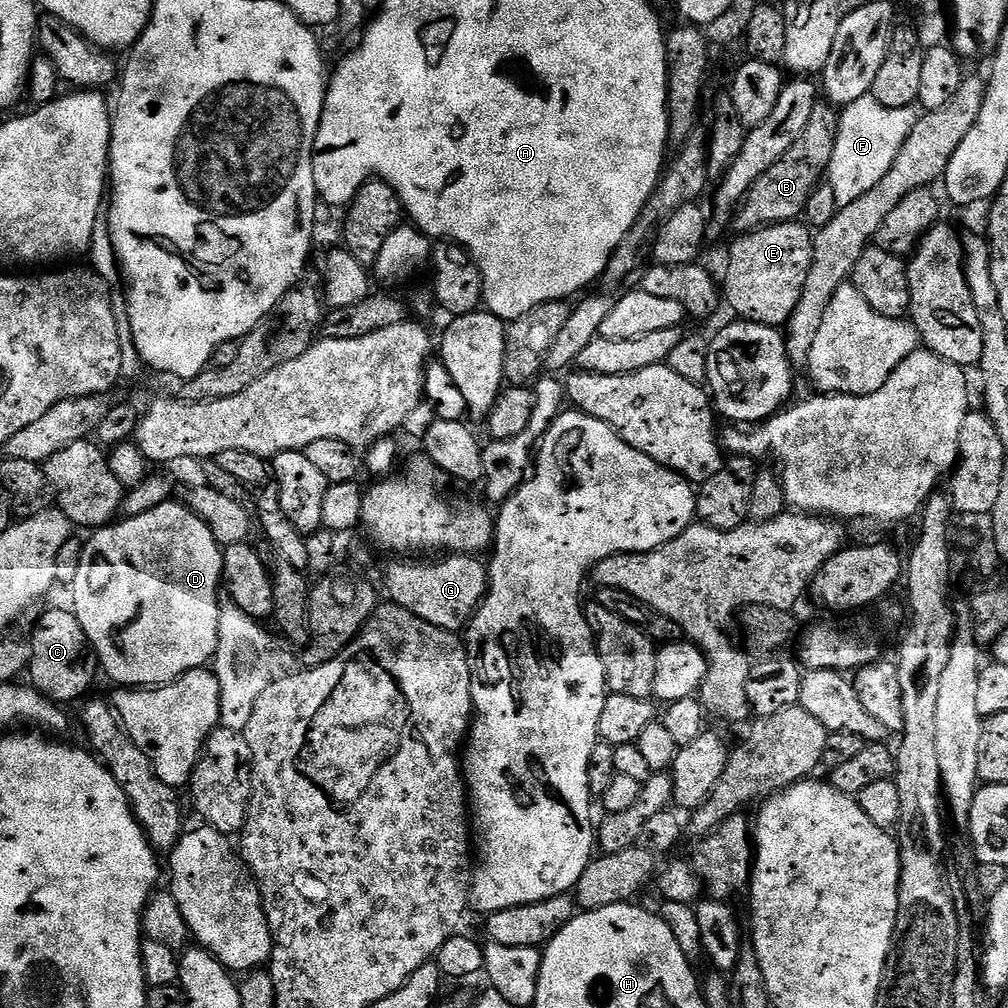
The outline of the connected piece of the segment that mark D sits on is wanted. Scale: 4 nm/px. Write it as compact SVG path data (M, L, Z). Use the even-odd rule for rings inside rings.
M169 502L150 510L146 514L129 516L119 522L113 522L103 528L97 528L87 537L84 554L81 560L78 580L70 588L72 594L71 607L74 609L78 622L82 622L82 630L86 630L88 641L96 652L99 667L113 680L116 686L142 688L145 686L163 686L171 684L179 676L185 676L190 670L203 668L216 655L218 646L218 620L220 618L220 598L222 595L222 577L224 575L224 553L214 538L210 526L189 510L187 503Z

